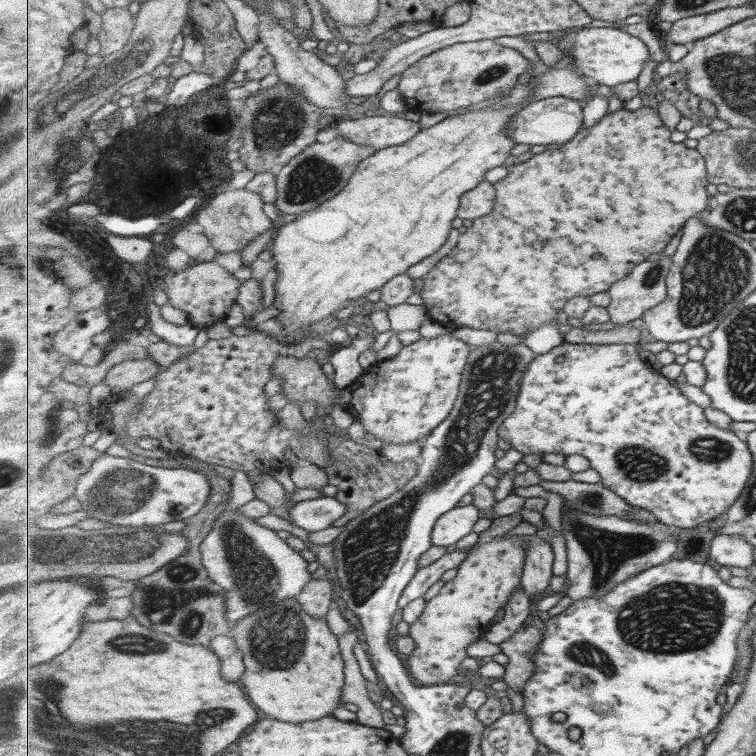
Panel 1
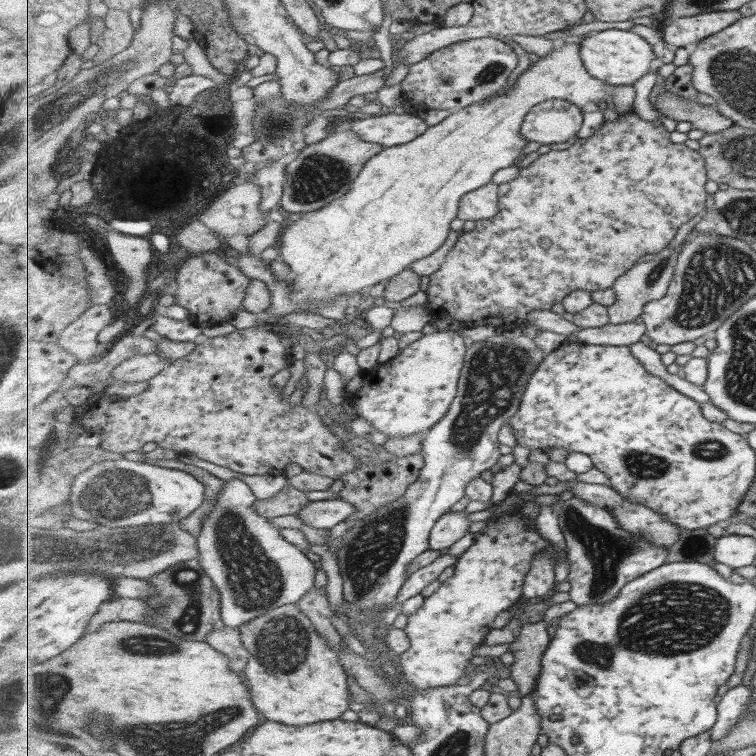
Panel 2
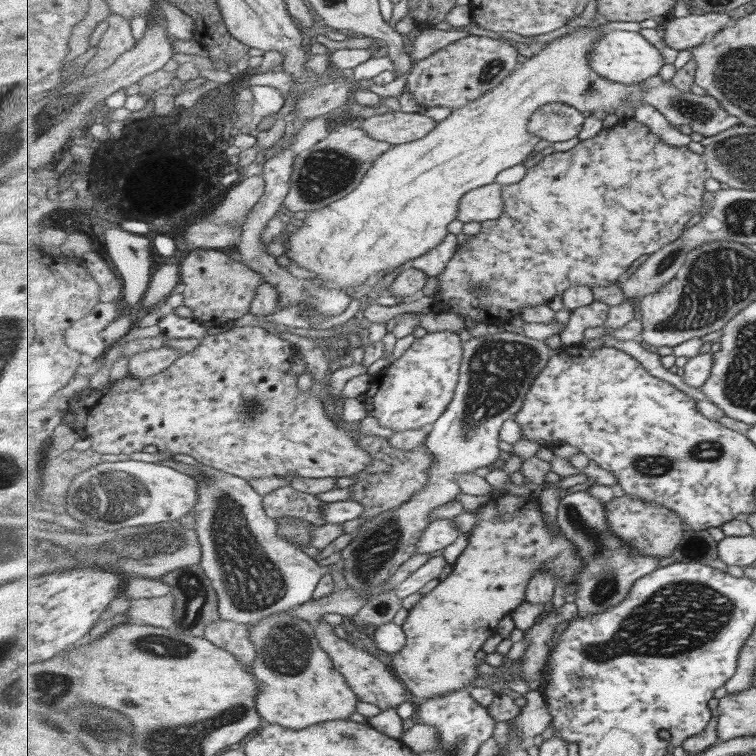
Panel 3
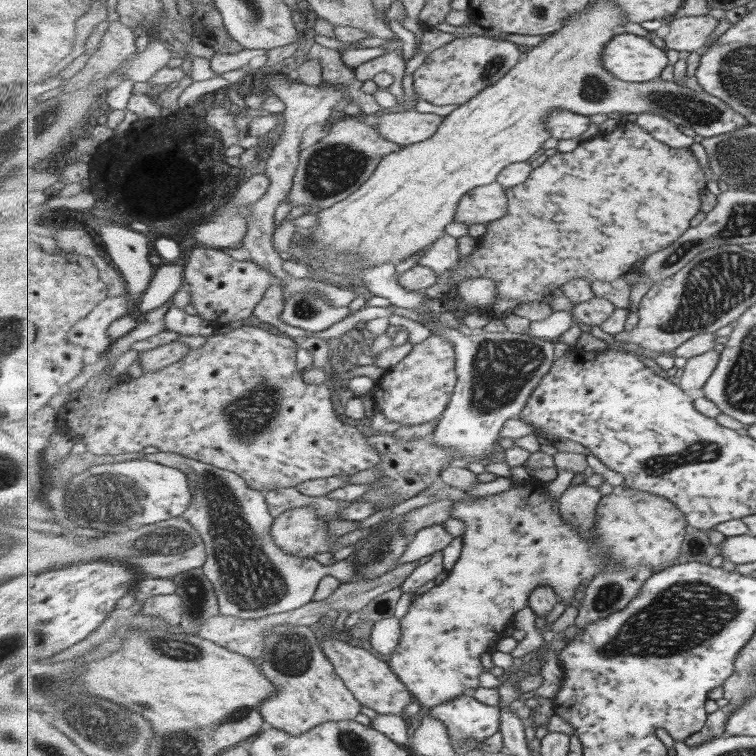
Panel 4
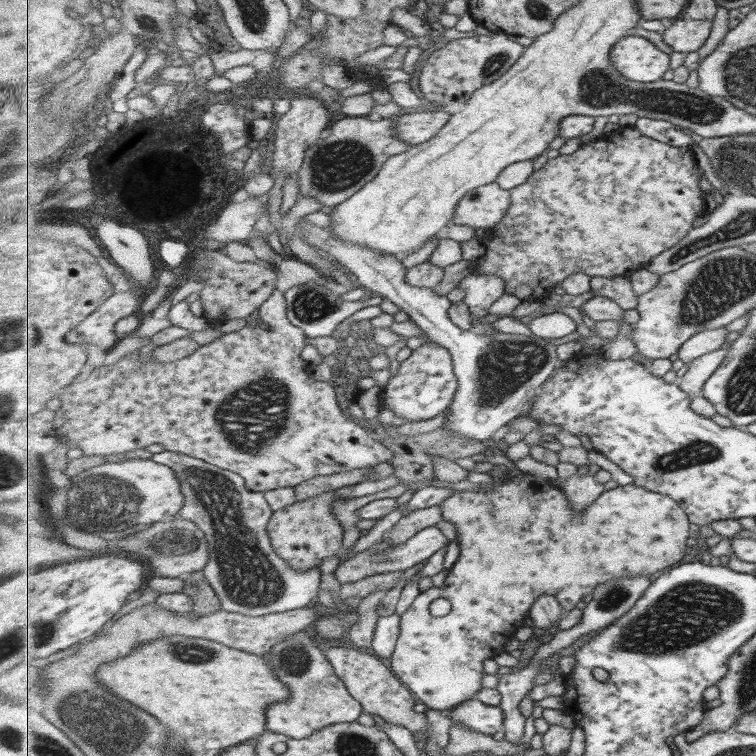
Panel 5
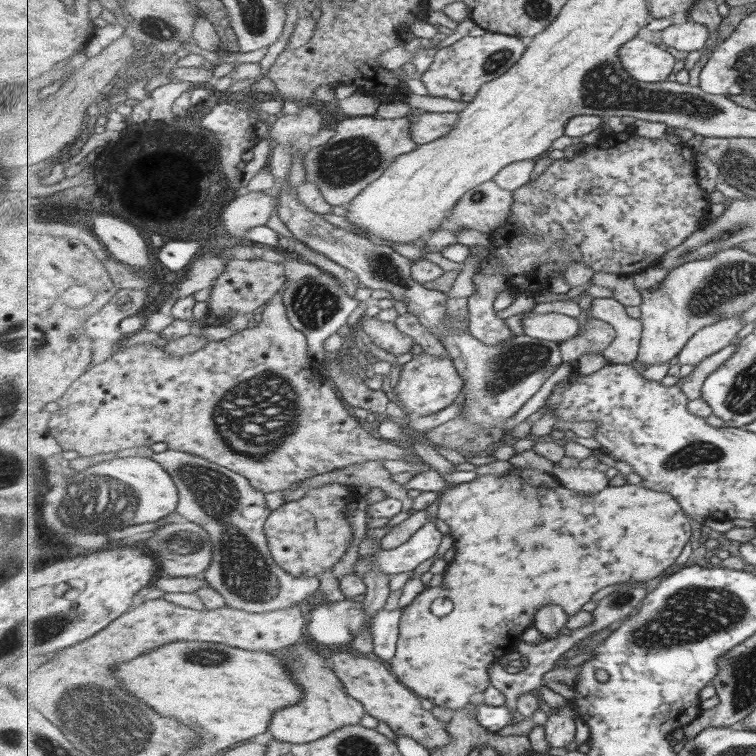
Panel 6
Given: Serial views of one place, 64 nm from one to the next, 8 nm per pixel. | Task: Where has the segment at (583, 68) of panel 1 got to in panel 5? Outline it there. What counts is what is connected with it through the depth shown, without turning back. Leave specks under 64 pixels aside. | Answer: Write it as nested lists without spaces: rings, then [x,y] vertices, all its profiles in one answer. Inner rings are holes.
[[[635,34],[616,42],[611,51],[614,67],[632,82],[661,82],[669,70],[669,54]]]

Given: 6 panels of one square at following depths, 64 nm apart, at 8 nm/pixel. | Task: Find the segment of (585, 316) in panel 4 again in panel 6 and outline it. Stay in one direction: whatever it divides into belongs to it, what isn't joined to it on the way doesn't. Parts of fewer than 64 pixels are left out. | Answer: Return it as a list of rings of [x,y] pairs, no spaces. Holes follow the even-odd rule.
[[[614,297],[596,298],[591,302],[591,316],[611,324],[617,336],[605,350],[604,358],[613,364],[630,364],[638,360],[643,338],[643,321],[627,314],[625,305]]]

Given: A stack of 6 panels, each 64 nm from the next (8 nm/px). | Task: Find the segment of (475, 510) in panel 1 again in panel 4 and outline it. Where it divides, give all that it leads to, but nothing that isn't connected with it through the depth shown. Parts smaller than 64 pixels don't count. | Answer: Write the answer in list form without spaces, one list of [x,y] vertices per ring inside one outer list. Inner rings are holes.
[[[441,524],[421,529],[413,536],[412,544],[408,546],[405,554],[402,554],[398,566],[421,560],[429,554],[435,554],[447,548],[451,542],[453,542],[453,536]]]

